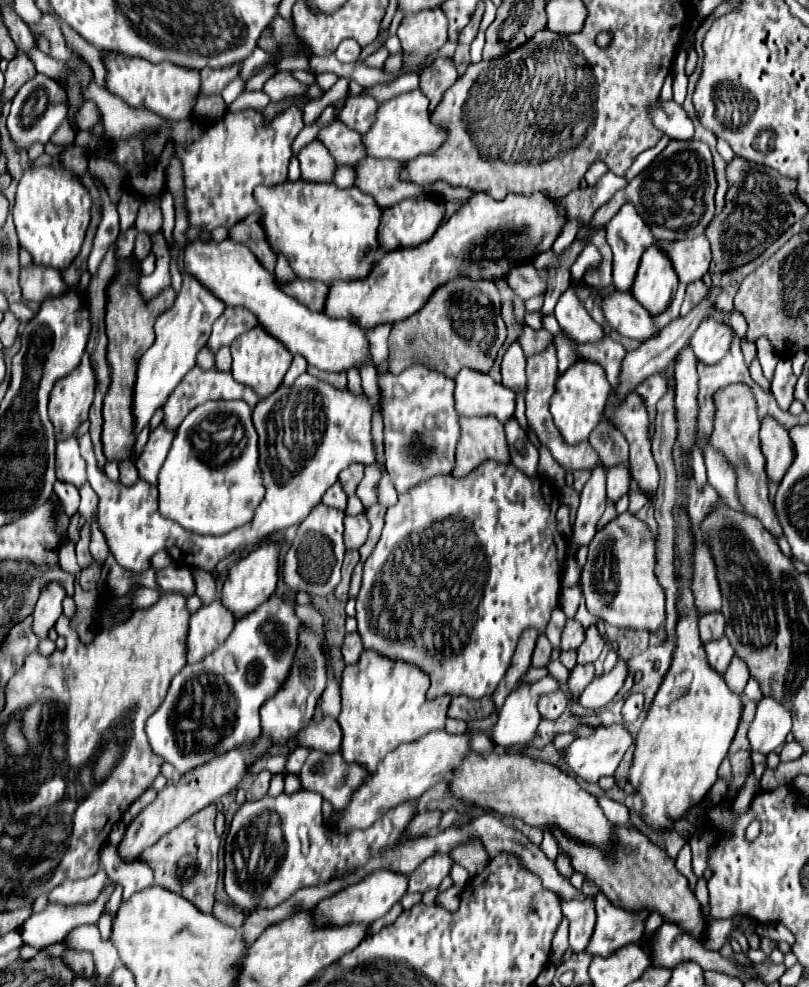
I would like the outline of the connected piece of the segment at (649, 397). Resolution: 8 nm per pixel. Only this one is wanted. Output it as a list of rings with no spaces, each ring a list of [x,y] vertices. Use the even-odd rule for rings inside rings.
[[[654,373],[650,375],[644,383],[640,383],[636,387],[636,393],[640,393],[644,397],[644,403],[650,411],[650,417],[652,417],[652,425],[650,425],[650,433],[654,433],[654,415],[656,415],[656,401],[666,395],[668,391],[668,379],[664,377],[664,373]]]

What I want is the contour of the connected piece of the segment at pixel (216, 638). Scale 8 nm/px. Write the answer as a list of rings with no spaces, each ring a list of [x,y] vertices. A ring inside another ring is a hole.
[[[220,601],[200,607],[190,617],[188,637],[186,637],[186,663],[198,663],[216,647],[220,647],[230,631],[234,629],[234,617],[230,611],[224,611]]]

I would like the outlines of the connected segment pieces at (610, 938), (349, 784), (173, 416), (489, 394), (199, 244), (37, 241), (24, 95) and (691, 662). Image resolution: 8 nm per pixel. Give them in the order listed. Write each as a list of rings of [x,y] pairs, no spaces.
[[[598,893],[594,897],[598,921],[594,927],[594,937],[590,939],[590,945],[586,947],[586,953],[608,957],[612,951],[628,945],[638,943],[644,935],[644,917],[648,911],[630,913],[622,907],[612,905],[604,893]]]
[[[312,751],[300,771],[302,787],[318,791],[336,811],[346,805],[350,793],[354,793],[366,777],[368,769],[364,765],[350,765],[342,755],[326,755],[322,751]]]
[[[194,367],[182,381],[182,385],[176,387],[176,392],[173,392],[167,399],[163,408],[163,421],[164,425],[168,429],[176,429],[182,422],[182,419],[196,407],[196,405],[202,405],[210,399],[244,399],[250,403],[250,407],[254,407],[258,403],[258,395],[248,387],[248,385],[242,385],[238,381],[234,381],[234,377],[230,373],[224,373],[224,371],[218,371],[218,369],[210,369],[210,371],[202,371],[200,367]]]
[[[462,369],[456,381],[456,409],[458,415],[494,415],[502,423],[514,413],[514,391],[496,383],[488,373]]]
[[[230,239],[222,241],[222,243],[216,243],[216,241],[192,241],[186,245],[184,249],[184,271],[190,273],[192,277],[196,277],[208,291],[212,291],[218,299],[222,299],[226,305],[240,305],[240,307],[246,307],[250,309],[258,321],[266,327],[266,331],[274,333],[276,339],[280,339],[286,349],[290,349],[294,355],[296,353],[302,353],[306,357],[306,361],[322,371],[348,371],[348,369],[360,369],[360,365],[370,357],[370,343],[366,341],[366,331],[360,329],[358,325],[346,321],[346,319],[332,319],[332,317],[326,317],[324,313],[314,313],[310,309],[306,309],[306,305],[302,305],[300,301],[294,301],[294,297],[286,295],[274,275],[270,271],[266,271],[258,259],[250,253],[250,249],[246,249],[246,245],[240,245],[240,243],[234,243]]]
[[[30,167],[18,183],[16,203],[14,203],[14,225],[18,231],[20,245],[32,255],[36,265],[46,265],[54,269],[66,269],[82,249],[86,229],[90,223],[90,207],[92,199],[88,189],[78,181],[76,175],[62,167]]]
[[[38,73],[30,81],[26,81],[26,85],[22,85],[16,97],[12,99],[8,115],[8,131],[18,147],[28,149],[28,145],[32,145],[34,141],[46,143],[52,137],[52,133],[62,125],[62,121],[66,121],[66,115],[68,115],[66,91],[56,79]]]
[[[676,507],[674,511],[676,519],[676,555],[678,555],[678,573],[676,573],[676,585],[678,585],[678,625],[676,625],[676,647],[672,653],[672,665],[668,673],[662,679],[662,685],[658,687],[656,697],[652,699],[646,719],[638,731],[636,737],[636,751],[632,759],[632,767],[628,771],[628,781],[632,791],[640,793],[642,797],[642,817],[652,829],[664,829],[672,827],[674,819],[680,819],[688,807],[698,803],[710,787],[718,779],[718,767],[722,759],[728,755],[730,743],[736,735],[740,717],[742,717],[742,697],[736,693],[730,693],[730,687],[724,681],[722,673],[714,673],[710,669],[710,663],[706,659],[706,649],[702,645],[702,639],[698,637],[698,621],[700,617],[694,605],[694,596],[691,590],[691,555],[694,553],[694,533],[690,531],[690,517],[684,507]]]

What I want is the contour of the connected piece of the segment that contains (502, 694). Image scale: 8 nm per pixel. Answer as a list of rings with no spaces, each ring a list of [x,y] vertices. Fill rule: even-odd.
[[[526,629],[518,641],[518,647],[514,651],[514,657],[510,661],[510,669],[506,671],[506,677],[502,679],[502,683],[498,685],[498,689],[492,693],[492,699],[494,699],[494,705],[496,709],[502,707],[504,699],[508,697],[508,693],[518,685],[518,679],[530,669],[530,663],[532,663],[532,651],[534,651],[534,645],[536,645],[536,637],[538,637],[538,631],[536,629]]]

